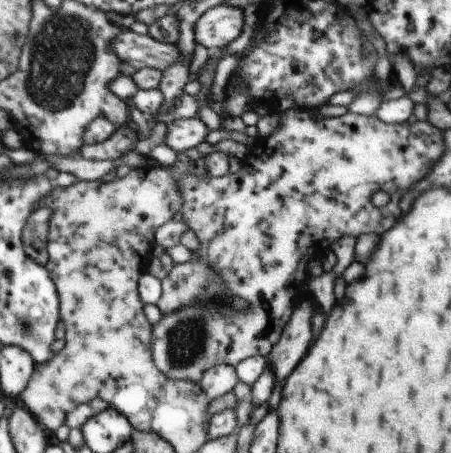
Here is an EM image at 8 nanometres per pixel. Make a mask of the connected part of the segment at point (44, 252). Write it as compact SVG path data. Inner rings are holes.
M49 206L40 207L33 214L25 230L25 245L29 255L46 266L50 262L49 236L54 211Z

